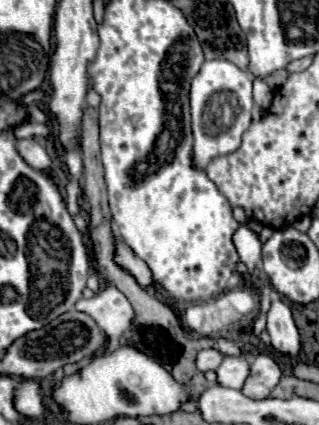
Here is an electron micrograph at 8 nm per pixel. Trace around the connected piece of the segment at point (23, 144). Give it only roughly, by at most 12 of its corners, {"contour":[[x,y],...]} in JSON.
{"contour":[[34,138],[16,142],[20,156],[36,170],[50,168],[50,156]]}

